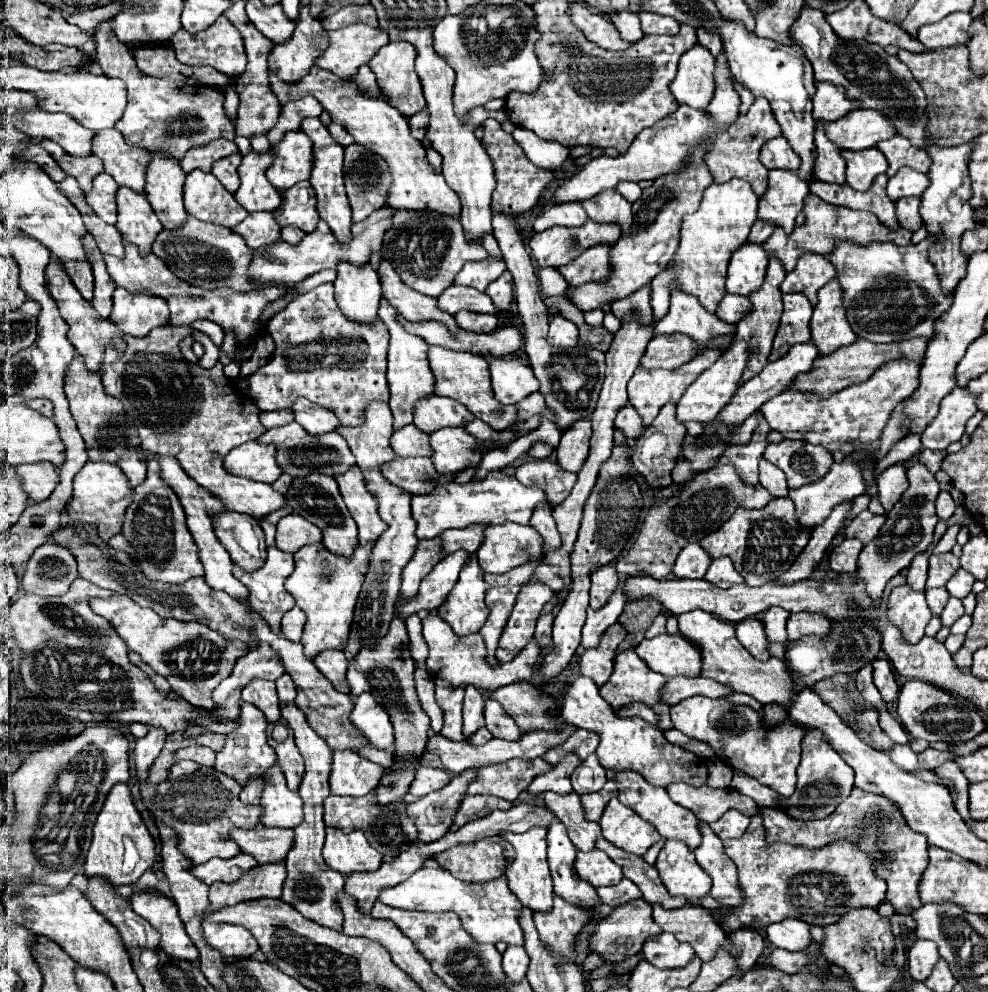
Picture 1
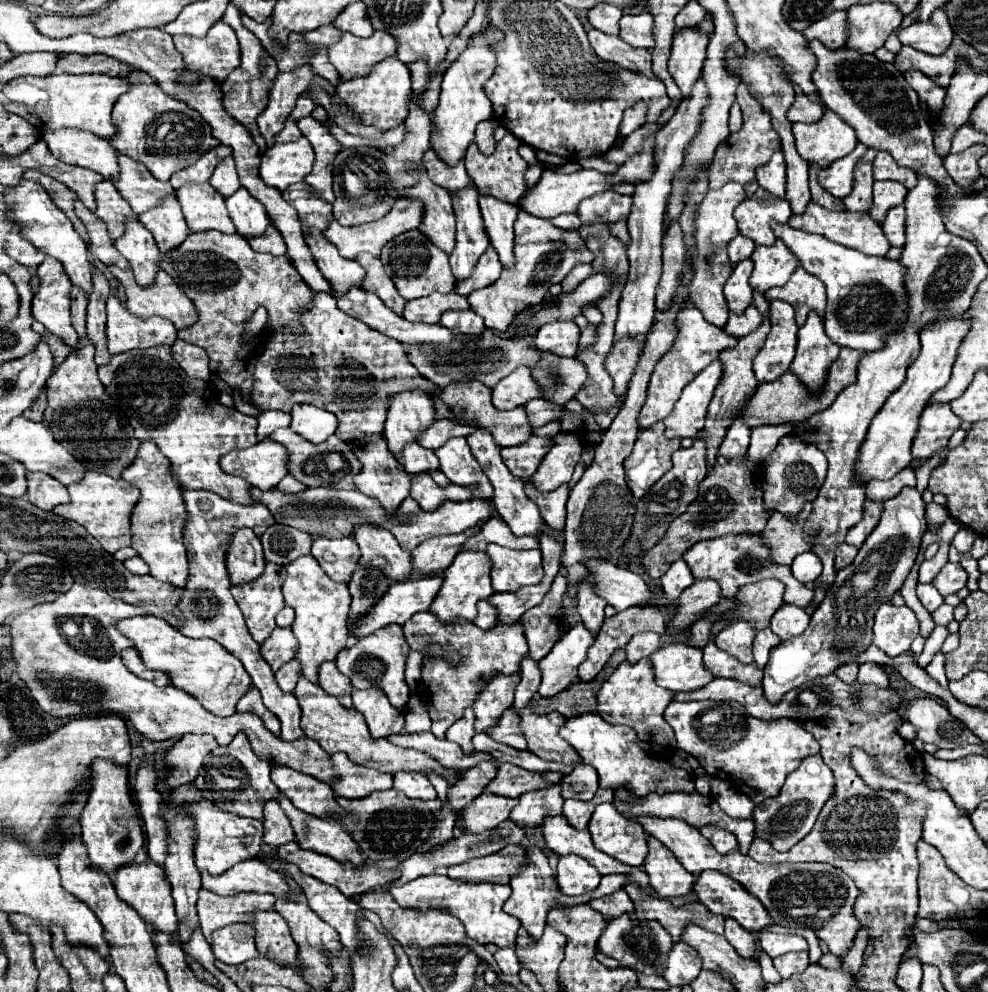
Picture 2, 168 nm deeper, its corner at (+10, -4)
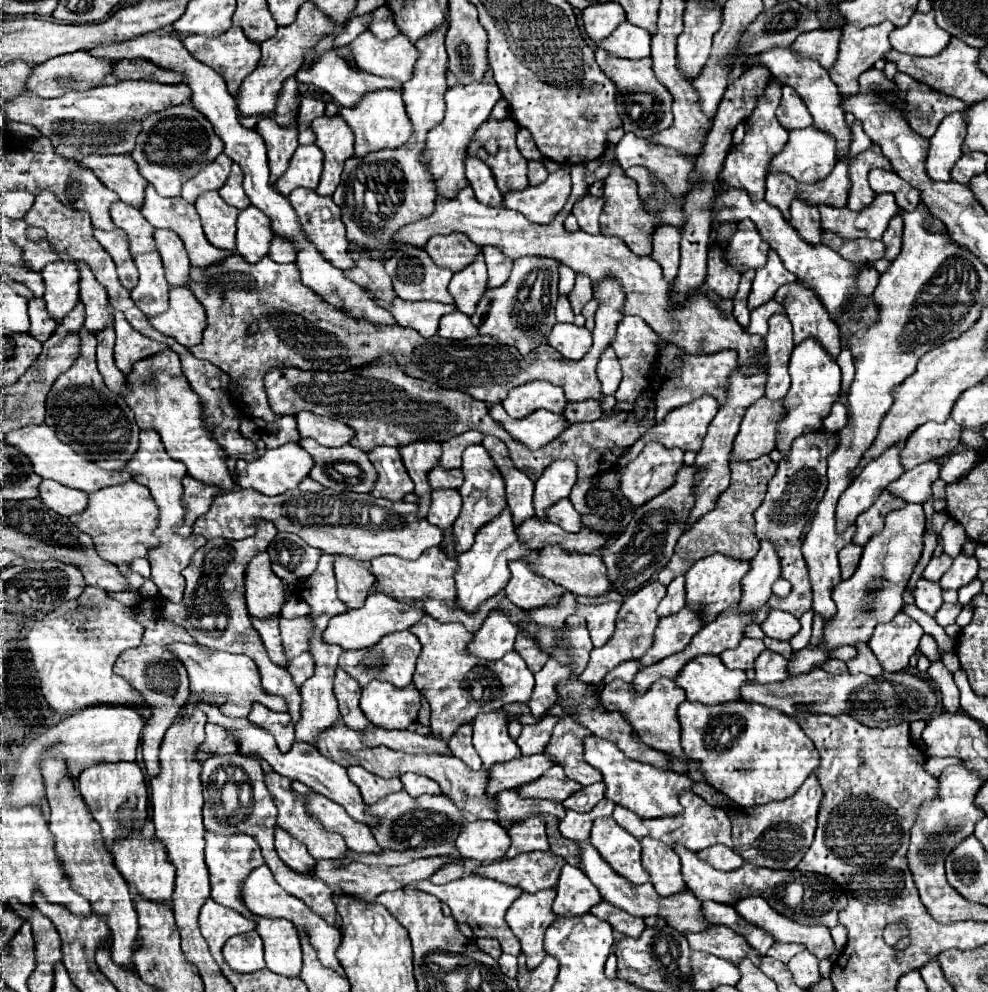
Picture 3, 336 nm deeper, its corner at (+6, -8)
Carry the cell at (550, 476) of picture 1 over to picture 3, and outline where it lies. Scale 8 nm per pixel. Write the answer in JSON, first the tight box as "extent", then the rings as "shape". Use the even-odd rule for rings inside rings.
{"extent":[547,498,581,532],"shape":[[[567,498],[549,508],[547,520],[561,526],[567,532],[579,532],[581,530],[581,516],[577,514],[577,510],[573,508],[573,504]]]}

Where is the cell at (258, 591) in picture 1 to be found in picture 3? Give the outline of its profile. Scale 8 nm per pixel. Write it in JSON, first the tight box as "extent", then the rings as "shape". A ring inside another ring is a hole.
{"extent":[251,618,289,668],"shape":[[[251,618],[255,630],[259,632],[259,636],[263,638],[263,644],[269,652],[269,658],[273,664],[287,668],[289,666],[289,658],[283,652],[283,644],[281,644],[281,636],[279,636],[279,618],[269,618],[269,620],[259,620],[259,618]]]}

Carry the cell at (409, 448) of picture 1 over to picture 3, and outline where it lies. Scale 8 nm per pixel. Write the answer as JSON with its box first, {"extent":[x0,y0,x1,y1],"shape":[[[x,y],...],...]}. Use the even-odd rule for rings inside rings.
{"extent":[429,466,465,488],"shape":[[[437,466],[429,472],[431,488],[459,488],[463,484],[463,480],[465,480],[465,476],[461,470],[445,470],[445,468]]]}

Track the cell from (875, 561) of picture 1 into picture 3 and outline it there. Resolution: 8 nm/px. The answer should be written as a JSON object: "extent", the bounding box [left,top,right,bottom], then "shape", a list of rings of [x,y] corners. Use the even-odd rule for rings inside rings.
{"extent":[789,504,925,674],"shape":[[[907,504],[905,508],[891,512],[885,518],[883,534],[873,536],[861,556],[861,564],[857,572],[849,578],[837,584],[833,590],[833,602],[837,606],[837,614],[833,620],[825,622],[825,644],[821,648],[807,646],[793,654],[789,660],[789,674],[807,674],[813,670],[813,666],[823,664],[829,660],[829,650],[843,646],[843,644],[857,644],[857,642],[869,642],[873,630],[881,622],[889,622],[903,610],[903,590],[911,578],[911,572],[921,556],[923,548],[923,536],[925,532],[925,512],[921,504]]]}

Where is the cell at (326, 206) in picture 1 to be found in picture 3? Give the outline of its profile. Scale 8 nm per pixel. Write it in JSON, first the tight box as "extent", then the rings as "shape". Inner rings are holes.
{"extent":[311,116,353,196],"shape":[[[321,116],[313,120],[311,128],[317,136],[315,144],[325,154],[323,176],[321,176],[317,194],[331,196],[341,180],[345,160],[353,156],[353,132],[345,124],[345,120],[341,120],[341,116],[333,116],[333,118]]]}

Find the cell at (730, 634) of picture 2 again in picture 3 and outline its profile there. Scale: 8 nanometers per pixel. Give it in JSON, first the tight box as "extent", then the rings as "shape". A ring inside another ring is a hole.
{"extent":[721,638,765,670],"shape":[[[743,638],[739,642],[737,648],[733,650],[725,650],[721,654],[721,662],[727,666],[727,668],[739,668],[739,670],[749,670],[753,668],[753,662],[755,658],[765,650],[765,644],[763,640],[753,640],[753,638]]]}

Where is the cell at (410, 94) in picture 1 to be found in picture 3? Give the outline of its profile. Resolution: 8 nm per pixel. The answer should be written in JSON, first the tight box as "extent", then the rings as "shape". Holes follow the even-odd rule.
{"extent":[339,90,411,156],"shape":[[[379,90],[365,94],[355,108],[341,108],[339,114],[355,134],[355,156],[365,156],[383,148],[401,148],[411,136],[411,124],[405,112],[401,90]]]}

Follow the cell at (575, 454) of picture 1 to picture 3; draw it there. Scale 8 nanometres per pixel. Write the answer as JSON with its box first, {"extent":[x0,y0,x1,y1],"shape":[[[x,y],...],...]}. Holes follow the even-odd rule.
{"extent":[533,460,577,520],"shape":[[[571,460],[553,462],[535,482],[535,496],[533,496],[535,516],[541,516],[541,520],[545,520],[545,508],[553,506],[557,500],[567,498],[575,480],[577,480],[577,466]]]}

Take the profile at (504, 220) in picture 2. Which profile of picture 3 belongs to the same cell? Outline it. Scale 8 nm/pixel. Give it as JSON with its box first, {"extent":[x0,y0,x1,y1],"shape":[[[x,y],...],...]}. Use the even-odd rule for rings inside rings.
{"extent":[465,154,503,206],"shape":[[[467,154],[465,158],[465,176],[469,180],[469,186],[475,190],[475,198],[481,204],[487,206],[503,206],[503,196],[491,176],[491,170],[485,162],[481,162],[479,158],[473,158]]]}

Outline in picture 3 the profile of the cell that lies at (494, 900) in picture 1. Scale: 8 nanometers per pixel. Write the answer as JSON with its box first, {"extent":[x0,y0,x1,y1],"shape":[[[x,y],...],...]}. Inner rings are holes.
{"extent":[413,874,523,956],"shape":[[[469,874],[469,876],[463,876],[459,880],[453,880],[449,884],[443,884],[443,886],[435,886],[431,884],[429,880],[423,880],[423,882],[417,882],[413,884],[417,890],[423,890],[427,894],[433,894],[435,898],[439,898],[443,904],[447,904],[453,912],[453,918],[457,922],[465,922],[471,926],[473,930],[473,936],[475,938],[495,938],[499,940],[501,948],[505,954],[513,954],[517,956],[521,952],[519,948],[519,940],[513,936],[511,928],[507,926],[505,922],[505,912],[507,908],[523,894],[521,888],[517,886],[507,886],[507,884],[501,884],[497,880],[489,880],[489,878],[481,878],[477,874]]]}

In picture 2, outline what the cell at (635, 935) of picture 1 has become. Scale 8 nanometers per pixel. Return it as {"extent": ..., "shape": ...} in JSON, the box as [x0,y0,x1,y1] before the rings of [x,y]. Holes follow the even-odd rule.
{"extent":[597,914,673,976],"shape":[[[625,914],[625,916],[617,916],[607,922],[607,926],[597,942],[597,950],[605,956],[615,958],[621,966],[629,966],[643,974],[659,976],[663,972],[667,952],[673,946],[671,940],[673,938],[669,936],[669,932],[665,932],[665,928],[657,920],[631,920],[631,916]]]}

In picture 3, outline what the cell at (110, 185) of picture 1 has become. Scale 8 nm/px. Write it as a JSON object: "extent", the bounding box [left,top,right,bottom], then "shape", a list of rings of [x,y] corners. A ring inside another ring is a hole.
{"extent":[111,202,157,254],"shape":[[[115,202],[111,206],[111,218],[117,228],[127,232],[131,242],[131,254],[145,254],[157,250],[153,240],[153,226],[141,216],[137,208],[125,202]]]}

